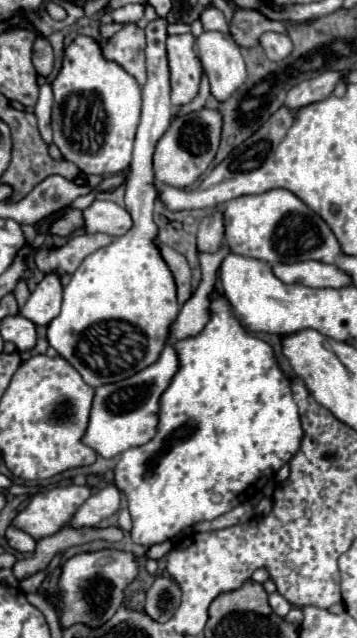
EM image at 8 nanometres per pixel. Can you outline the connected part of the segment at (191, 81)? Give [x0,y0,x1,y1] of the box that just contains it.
[167,33,201,107]

